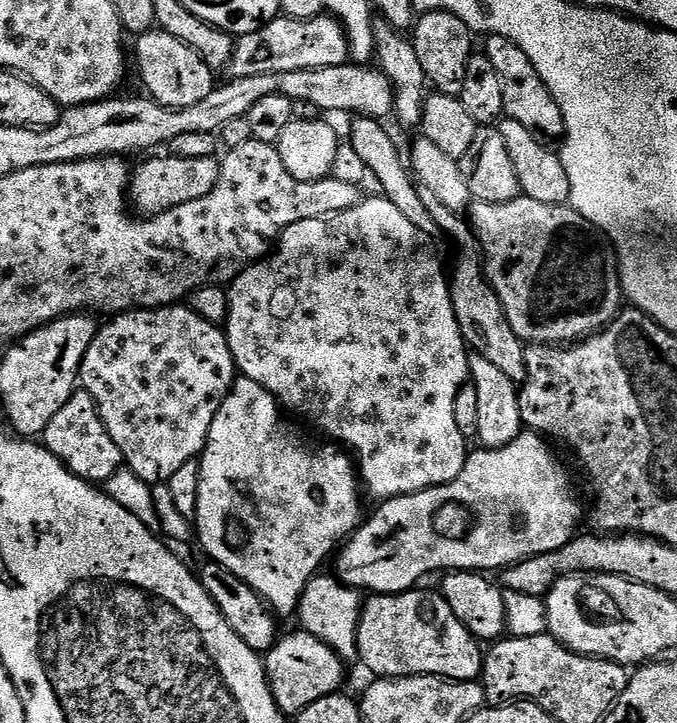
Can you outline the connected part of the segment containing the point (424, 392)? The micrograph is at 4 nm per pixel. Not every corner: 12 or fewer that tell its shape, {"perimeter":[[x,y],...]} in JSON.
{"perimeter":[[383,198],[227,289],[239,375],[376,502],[454,482],[470,349]]}

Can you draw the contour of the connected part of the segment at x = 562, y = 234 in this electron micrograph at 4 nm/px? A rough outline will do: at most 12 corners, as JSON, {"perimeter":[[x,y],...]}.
{"perimeter":[[568,204],[470,208],[510,330],[568,346],[621,312],[611,243]]}

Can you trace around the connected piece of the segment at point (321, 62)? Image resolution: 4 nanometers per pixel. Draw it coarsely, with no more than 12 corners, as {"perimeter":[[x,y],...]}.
{"perimeter":[[331,15],[235,37],[233,80],[349,63]]}

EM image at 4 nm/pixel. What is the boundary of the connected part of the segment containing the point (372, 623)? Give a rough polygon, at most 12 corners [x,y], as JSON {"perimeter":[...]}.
{"perimeter":[[439,591],[372,594],[359,663],[376,678],[481,679],[481,641]]}

